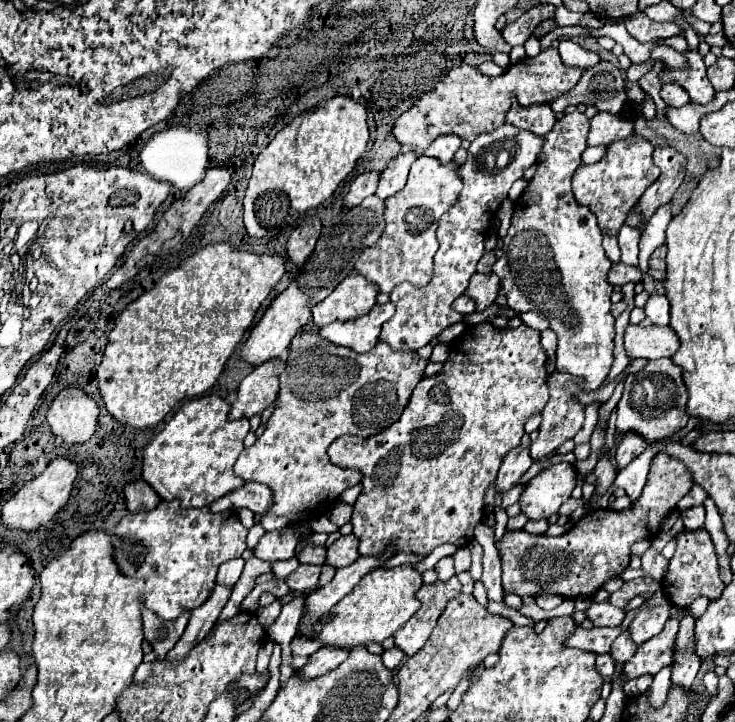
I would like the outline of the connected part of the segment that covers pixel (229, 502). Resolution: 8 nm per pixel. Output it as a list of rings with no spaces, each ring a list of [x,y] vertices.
[[[244,482],[240,488],[224,494],[220,500],[212,502],[212,512],[224,512],[224,510],[240,510],[248,508],[254,514],[264,514],[268,510],[268,504],[272,502],[270,488],[258,482]]]

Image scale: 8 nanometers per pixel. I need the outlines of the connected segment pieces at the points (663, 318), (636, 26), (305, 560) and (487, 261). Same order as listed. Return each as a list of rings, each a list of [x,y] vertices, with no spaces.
[[[652,294],[644,306],[646,316],[652,320],[652,324],[656,326],[666,326],[668,324],[668,316],[670,316],[670,304],[666,296],[660,294]]]
[[[636,12],[632,18],[624,18],[624,26],[632,38],[638,42],[652,42],[658,38],[668,38],[682,34],[682,28],[674,22],[654,22],[644,12]]]
[[[304,546],[296,558],[300,564],[322,564],[324,556],[326,556],[324,546]]]
[[[484,252],[484,256],[478,260],[478,272],[480,274],[490,274],[494,260],[496,260],[494,252]]]

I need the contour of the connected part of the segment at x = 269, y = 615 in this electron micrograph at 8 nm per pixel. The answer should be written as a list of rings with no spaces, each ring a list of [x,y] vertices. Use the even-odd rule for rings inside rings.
[[[274,600],[270,606],[264,606],[264,608],[258,610],[258,620],[264,624],[264,628],[268,628],[276,620],[276,616],[280,614],[280,610],[282,610],[282,602]]]

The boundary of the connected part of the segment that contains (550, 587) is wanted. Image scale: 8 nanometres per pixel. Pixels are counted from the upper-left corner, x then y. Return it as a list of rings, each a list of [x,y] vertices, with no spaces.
[[[660,452],[652,460],[640,500],[628,510],[590,510],[572,530],[554,538],[528,534],[524,530],[508,530],[498,544],[504,592],[516,592],[518,596],[558,594],[564,598],[590,598],[606,580],[620,576],[628,568],[630,546],[636,540],[658,536],[662,520],[676,508],[692,486],[694,480],[690,470],[674,456]]]

